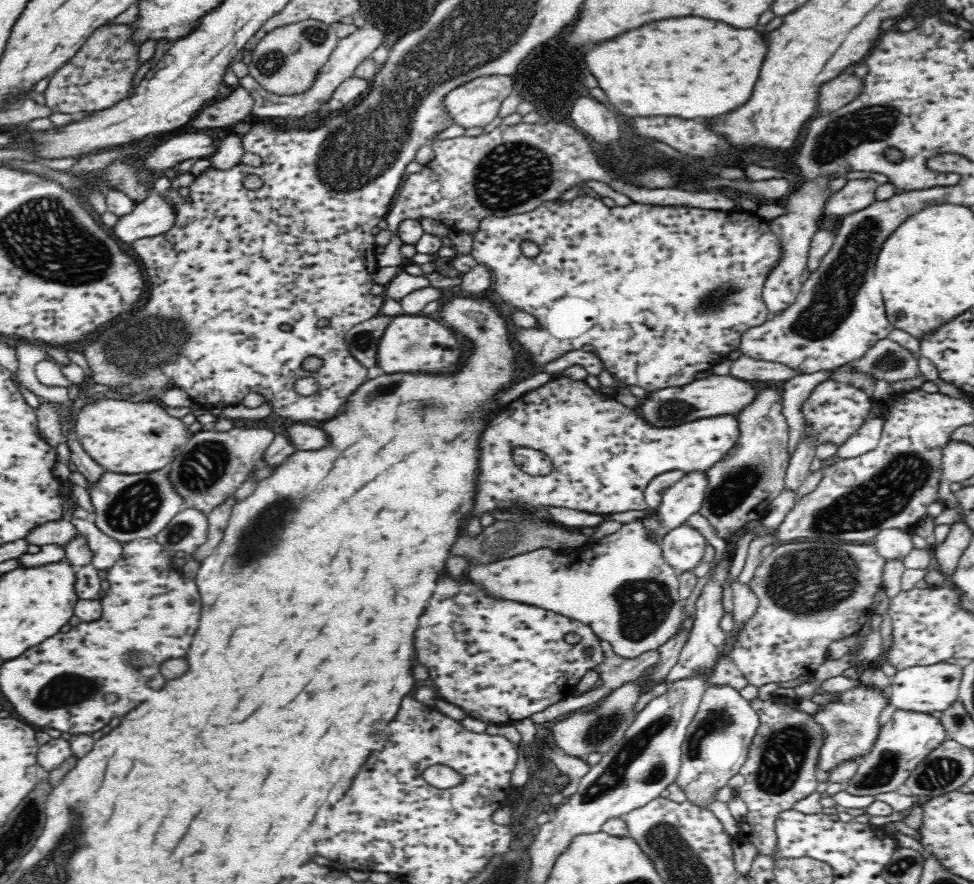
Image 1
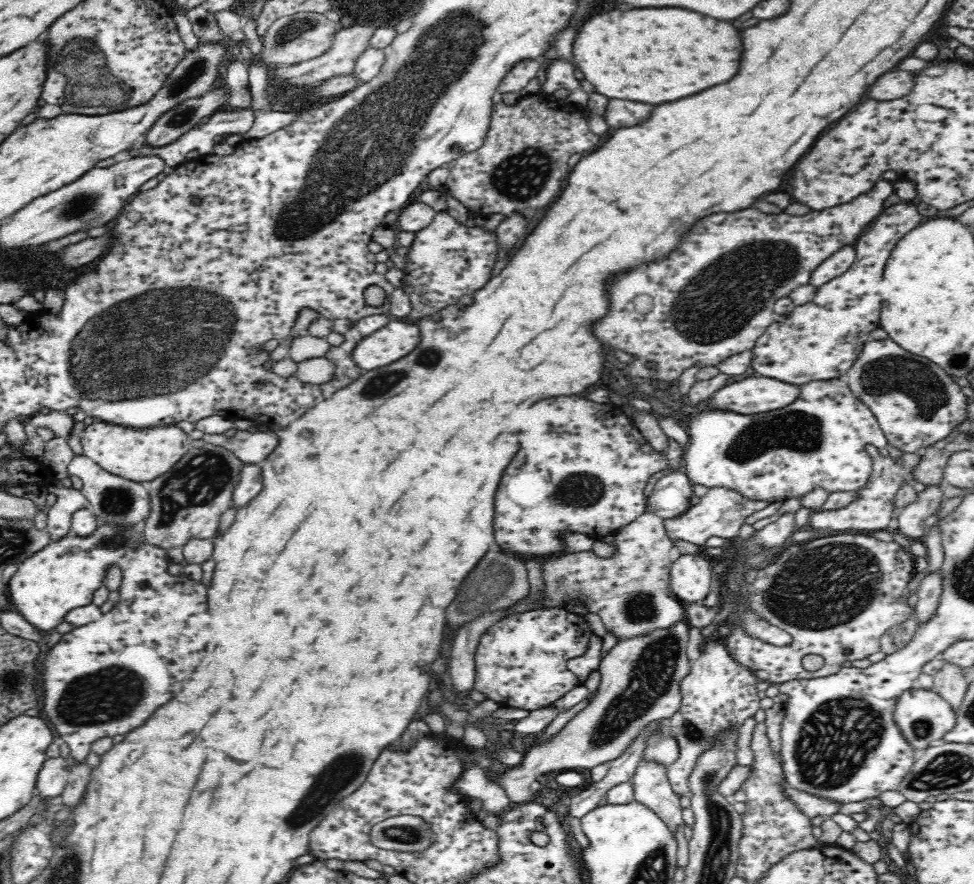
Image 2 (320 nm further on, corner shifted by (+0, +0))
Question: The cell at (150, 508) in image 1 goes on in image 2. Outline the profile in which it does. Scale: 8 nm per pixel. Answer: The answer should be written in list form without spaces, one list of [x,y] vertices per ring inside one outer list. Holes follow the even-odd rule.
[[[74,455],[69,462],[68,472],[70,475],[78,476],[82,479],[82,495],[88,499],[89,509],[95,514],[97,526],[100,524],[121,524],[130,526],[136,522],[145,522],[150,514],[150,495],[144,490],[145,486],[133,481],[126,480],[121,476],[104,470],[91,458],[82,455]]]

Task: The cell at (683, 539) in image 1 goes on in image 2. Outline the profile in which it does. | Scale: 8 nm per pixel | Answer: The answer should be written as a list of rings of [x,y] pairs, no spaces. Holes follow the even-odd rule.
[[[680,555],[673,561],[670,572],[670,591],[682,603],[700,603],[714,583],[710,562],[700,555]]]

